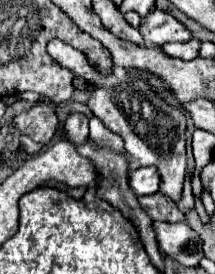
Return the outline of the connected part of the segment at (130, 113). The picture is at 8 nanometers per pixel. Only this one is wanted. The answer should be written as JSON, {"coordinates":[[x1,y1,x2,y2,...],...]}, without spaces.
{"coordinates":[[52,40,48,44,48,54,56,58,62,66,76,72,76,76,86,78,94,88,90,90,88,106,98,116,104,126,124,138,124,148,132,160,140,166,154,166,160,172,160,190,172,202,182,198,182,184,186,176,186,150,184,150,184,130,186,130,186,114,180,108,168,106,158,100,158,94,146,86,146,80,138,72,122,72,100,76,94,68,90,68,84,60,82,52,76,52,68,44,60,40]]}

